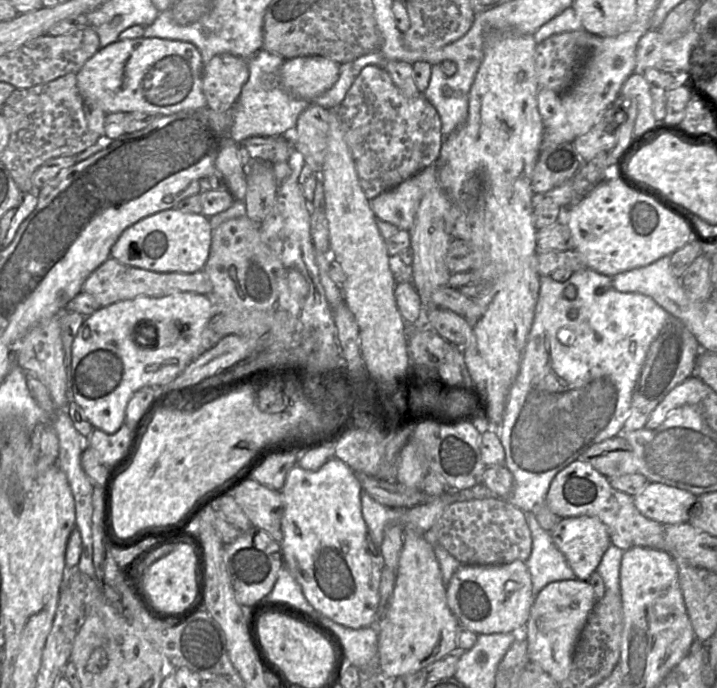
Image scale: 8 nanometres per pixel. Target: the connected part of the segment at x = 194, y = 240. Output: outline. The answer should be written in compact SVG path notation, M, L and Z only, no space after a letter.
M171 208L128 227L111 248L110 257L124 265L155 272L194 273L204 268L209 257L211 236L208 217Z

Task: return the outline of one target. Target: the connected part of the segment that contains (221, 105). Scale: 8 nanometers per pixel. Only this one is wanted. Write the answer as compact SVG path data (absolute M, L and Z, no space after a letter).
M218 54L204 66L202 63L202 90L206 107L216 112L231 111L248 76L246 62L232 54Z

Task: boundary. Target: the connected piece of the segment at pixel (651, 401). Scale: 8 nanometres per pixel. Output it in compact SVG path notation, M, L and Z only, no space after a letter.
M671 317L648 350L633 392L630 414L624 423L622 432L645 427L652 411L666 395L677 385L694 375L696 361L701 350L699 342L690 330L680 320Z

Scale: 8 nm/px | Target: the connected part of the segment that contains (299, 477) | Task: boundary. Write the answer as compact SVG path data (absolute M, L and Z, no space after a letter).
M337 457L330 458L318 470L305 470L301 468L299 465L295 465L288 472L284 486L281 490L284 502L284 513L282 517L283 540L280 545L285 565L290 570L297 582L300 584L305 598L316 611L318 611L322 615L326 616L327 618L333 620L338 624L353 629L359 629L376 625L376 623L380 619L381 597L379 587L381 581L381 571L382 568L385 566L383 557L380 554L379 549L373 543L369 534L369 529L362 515L362 491L363 489L360 481L356 476L356 472L353 469L351 469L345 462L343 462Z

